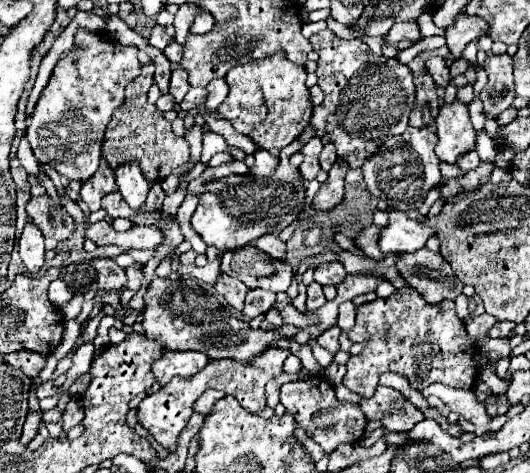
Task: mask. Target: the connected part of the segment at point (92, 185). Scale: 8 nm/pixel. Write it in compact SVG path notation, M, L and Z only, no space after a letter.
M100 166L98 174L94 174L90 180L82 182L80 198L88 204L88 208L94 212L100 208L100 200L106 192L112 192L112 182L106 178L112 178L112 172L106 172L106 166Z

